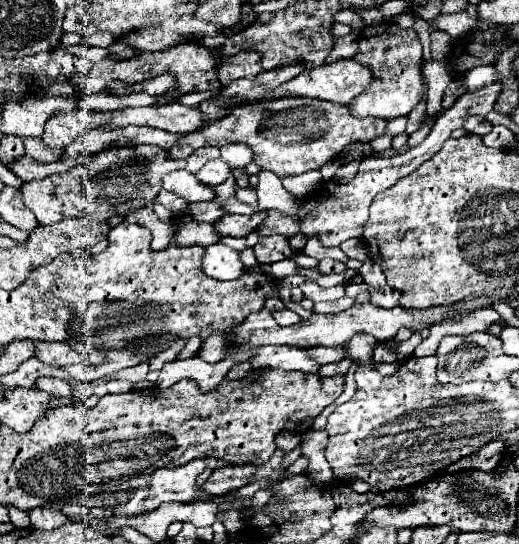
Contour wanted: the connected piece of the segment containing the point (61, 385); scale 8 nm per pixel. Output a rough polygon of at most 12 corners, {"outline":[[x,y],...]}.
{"outline":[[42,377],[36,387],[52,397],[72,397],[72,387],[64,379]]}

